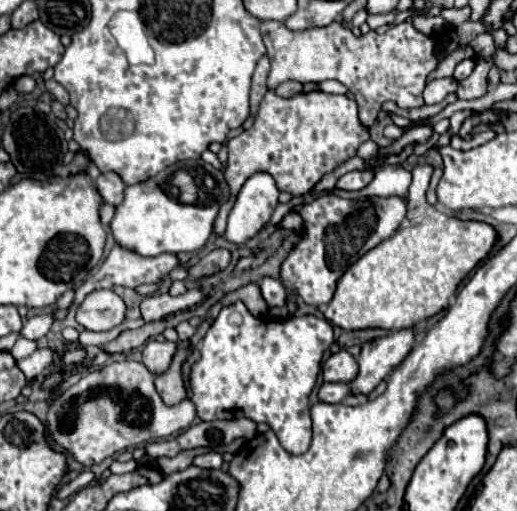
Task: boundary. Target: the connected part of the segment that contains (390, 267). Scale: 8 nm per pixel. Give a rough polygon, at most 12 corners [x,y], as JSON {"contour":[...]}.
{"contour":[[424,201],[338,279],[324,309],[346,331],[408,329],[448,309],[492,249],[488,223]]}

